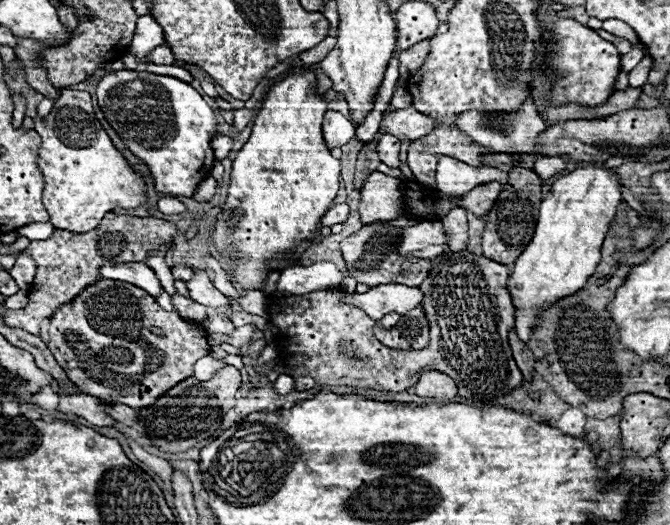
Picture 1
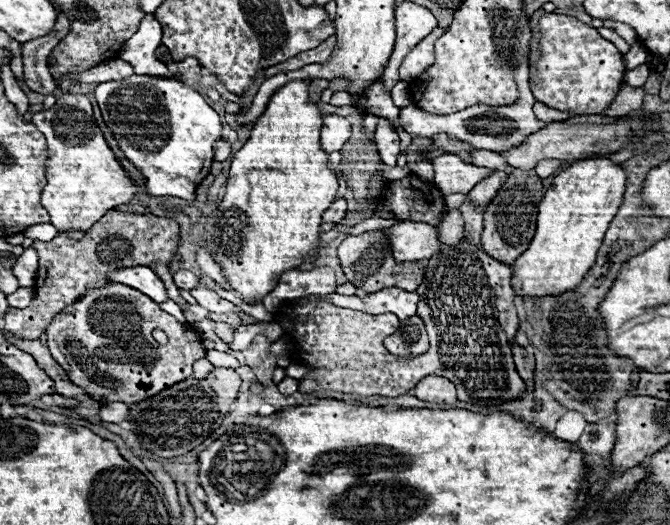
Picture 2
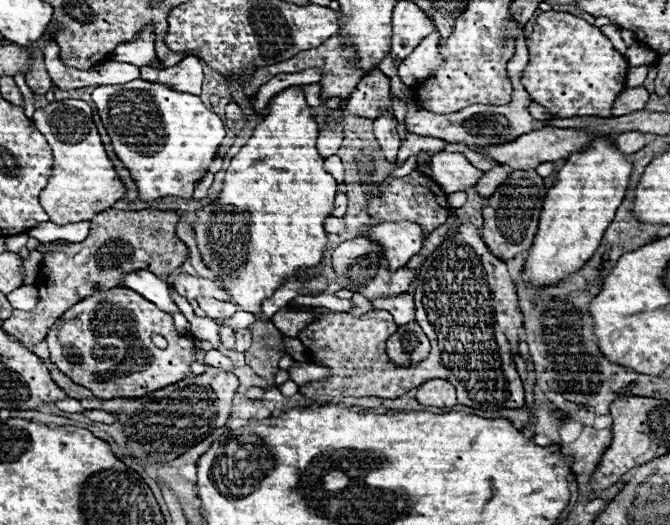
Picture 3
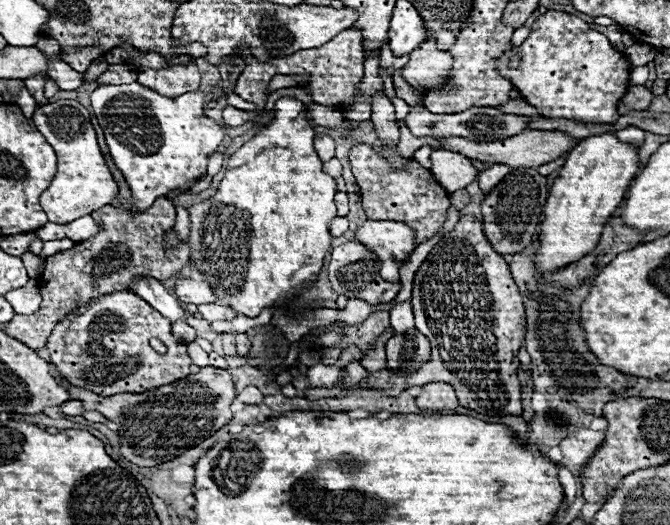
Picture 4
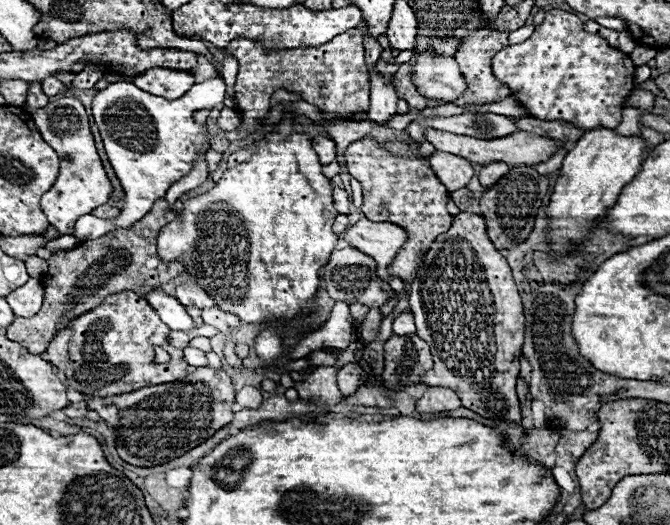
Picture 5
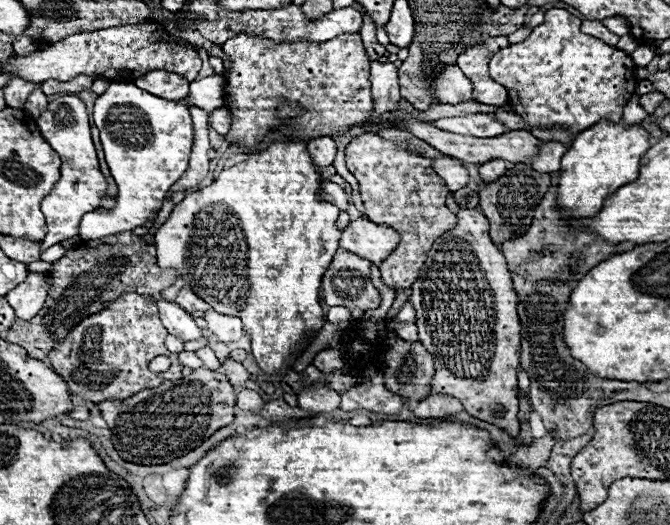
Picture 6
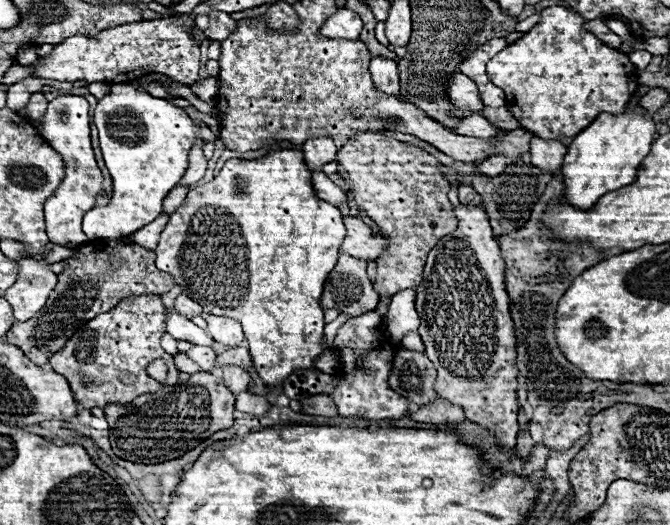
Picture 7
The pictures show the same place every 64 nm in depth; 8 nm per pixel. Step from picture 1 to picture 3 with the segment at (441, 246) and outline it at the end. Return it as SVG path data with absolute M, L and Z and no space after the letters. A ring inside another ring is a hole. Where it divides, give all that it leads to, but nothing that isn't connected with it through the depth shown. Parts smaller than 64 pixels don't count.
M382 222L370 228L366 234L382 244L390 268L408 264L416 254L422 252L422 246L428 238L422 226L414 222Z

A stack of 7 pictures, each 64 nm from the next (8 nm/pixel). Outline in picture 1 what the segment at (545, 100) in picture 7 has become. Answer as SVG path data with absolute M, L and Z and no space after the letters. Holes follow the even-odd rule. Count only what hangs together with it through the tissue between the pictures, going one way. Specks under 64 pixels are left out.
M558 18L556 22L550 22L548 32L554 44L548 68L548 76L552 82L548 98L552 100L552 104L554 106L562 106L566 102L576 102L584 106L602 104L612 94L612 84L620 72L620 54L616 46L602 40L596 34L596 30L590 30L588 26L582 26L580 22L570 18ZM554 74L560 74L562 78L556 80Z

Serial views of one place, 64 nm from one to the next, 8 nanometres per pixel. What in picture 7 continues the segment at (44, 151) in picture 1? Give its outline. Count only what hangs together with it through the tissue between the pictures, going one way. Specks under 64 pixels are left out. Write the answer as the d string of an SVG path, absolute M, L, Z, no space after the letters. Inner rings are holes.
M58 96L48 104L46 116L40 122L42 136L46 142L62 154L66 176L58 190L44 202L44 216L46 216L46 233L48 243L72 244L70 248L78 248L80 244L88 242L86 234L82 232L82 216L94 208L96 196L102 190L102 174L96 166L92 144L90 144L90 116L88 116L88 102L82 96Z

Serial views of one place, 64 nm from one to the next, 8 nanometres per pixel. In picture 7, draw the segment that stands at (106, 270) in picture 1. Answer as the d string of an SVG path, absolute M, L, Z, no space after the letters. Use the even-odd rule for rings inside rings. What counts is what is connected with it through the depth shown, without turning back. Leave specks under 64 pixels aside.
M166 308L166 328L168 334L172 334L176 340L194 342L200 346L212 346L214 342L202 328L198 328L192 320L182 316L176 308Z

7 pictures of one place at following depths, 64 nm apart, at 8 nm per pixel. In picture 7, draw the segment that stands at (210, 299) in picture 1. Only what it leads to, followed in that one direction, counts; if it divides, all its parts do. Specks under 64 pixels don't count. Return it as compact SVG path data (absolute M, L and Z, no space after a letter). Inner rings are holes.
M208 314L208 316L206 316L206 322L208 322L208 328L206 328L208 334L210 334L216 342L220 342L220 344L238 346L238 344L244 340L240 322L234 320L234 318Z

